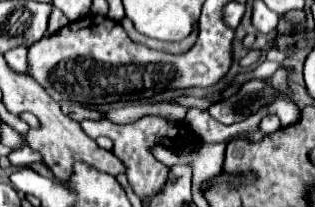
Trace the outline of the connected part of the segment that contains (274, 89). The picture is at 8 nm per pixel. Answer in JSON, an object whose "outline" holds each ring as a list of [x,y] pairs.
{"outline":[[[281,66],[275,74],[271,74],[271,78],[249,80],[231,98],[211,104],[207,112],[223,124],[235,124],[255,114],[257,110],[265,108],[267,104],[271,104],[271,100],[291,100],[293,102],[293,92],[289,88],[291,72],[293,72],[291,68]]]}

